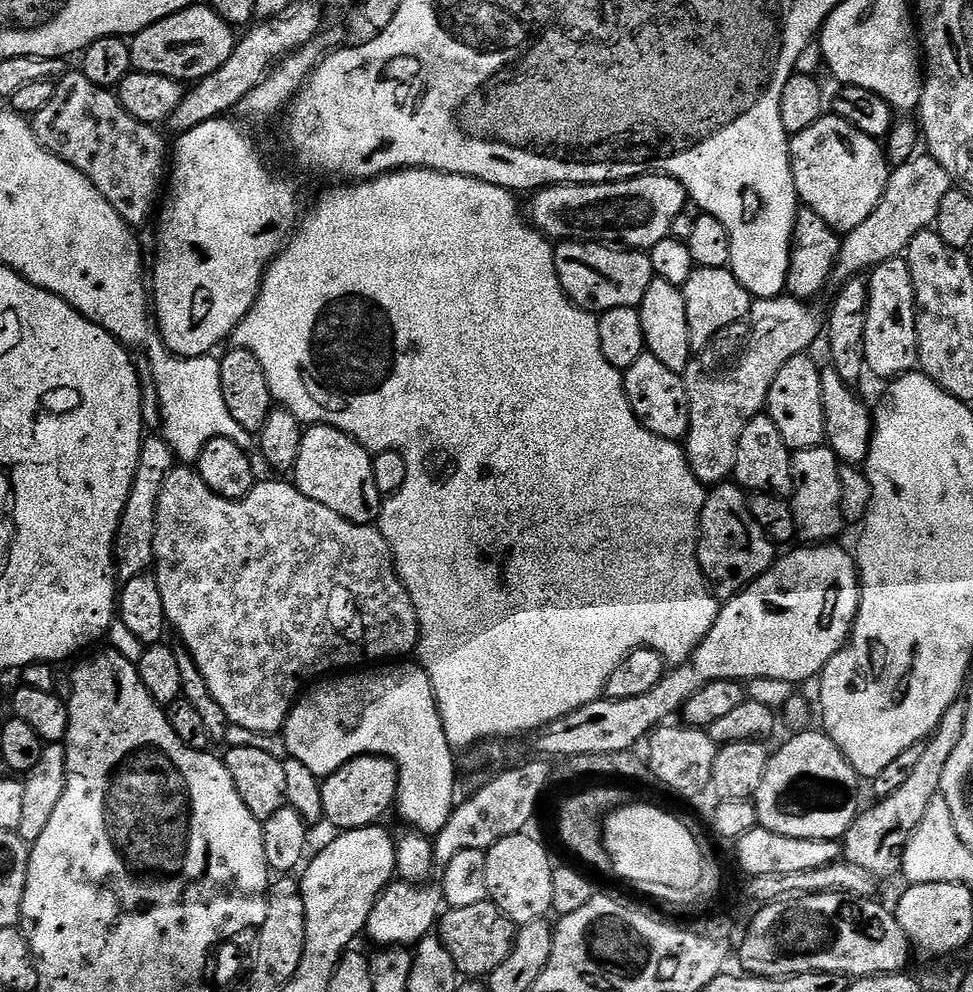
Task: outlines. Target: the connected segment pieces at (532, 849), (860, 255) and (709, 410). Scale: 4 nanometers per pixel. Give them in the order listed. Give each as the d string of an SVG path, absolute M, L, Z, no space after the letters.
M529 834L502 838L486 852L488 899L518 926L545 919L554 902L554 861Z
M920 155L901 163L904 164L901 168L891 169L888 185L874 214L841 239L840 257L834 273L837 281L851 280L895 256L904 256L912 239L935 225L938 206L942 206L942 198L953 191L954 185L933 156Z
M787 294L765 300L753 299L752 310L746 322L722 330L708 345L699 349L695 358L689 360L688 368L682 374L688 391L690 410L686 451L688 465L692 467L701 484L715 486L725 483L732 476L738 458L738 438L742 438L742 430L746 430L748 423L765 411L770 386L778 370L782 370L782 366L786 366L790 358L805 355L809 351L808 347L819 336L821 339L822 316L812 307L811 303Z

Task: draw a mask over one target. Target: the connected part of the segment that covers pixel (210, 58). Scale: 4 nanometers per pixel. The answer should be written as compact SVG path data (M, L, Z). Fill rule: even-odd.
M193 3L191 8L170 14L131 37L132 66L137 72L162 74L171 80L195 82L214 74L234 50L237 37L232 25L218 18L211 6Z

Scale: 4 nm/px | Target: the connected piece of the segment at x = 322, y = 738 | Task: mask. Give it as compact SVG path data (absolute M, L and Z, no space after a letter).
M416 662L401 664L404 664L401 668L380 666L377 667L380 668L377 672L352 670L317 683L317 688L309 696L304 694L297 699L287 722L284 723L282 735L288 747L289 757L314 770L345 764L355 756L388 757L400 770L395 811L400 811L400 816L408 823L409 829L435 834L443 830L446 822L450 822L452 810L458 803L456 760L452 757L454 749L444 733L440 708L436 705L436 695L427 672Z

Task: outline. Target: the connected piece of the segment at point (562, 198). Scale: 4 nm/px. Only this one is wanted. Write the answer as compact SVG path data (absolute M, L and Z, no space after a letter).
M659 174L615 180L612 184L558 184L539 189L532 198L532 205L526 208L530 223L537 232L544 233L549 241L586 240L609 246L623 246L628 250L651 250L655 244L672 235L674 218L678 218L690 200L686 189L673 176Z

